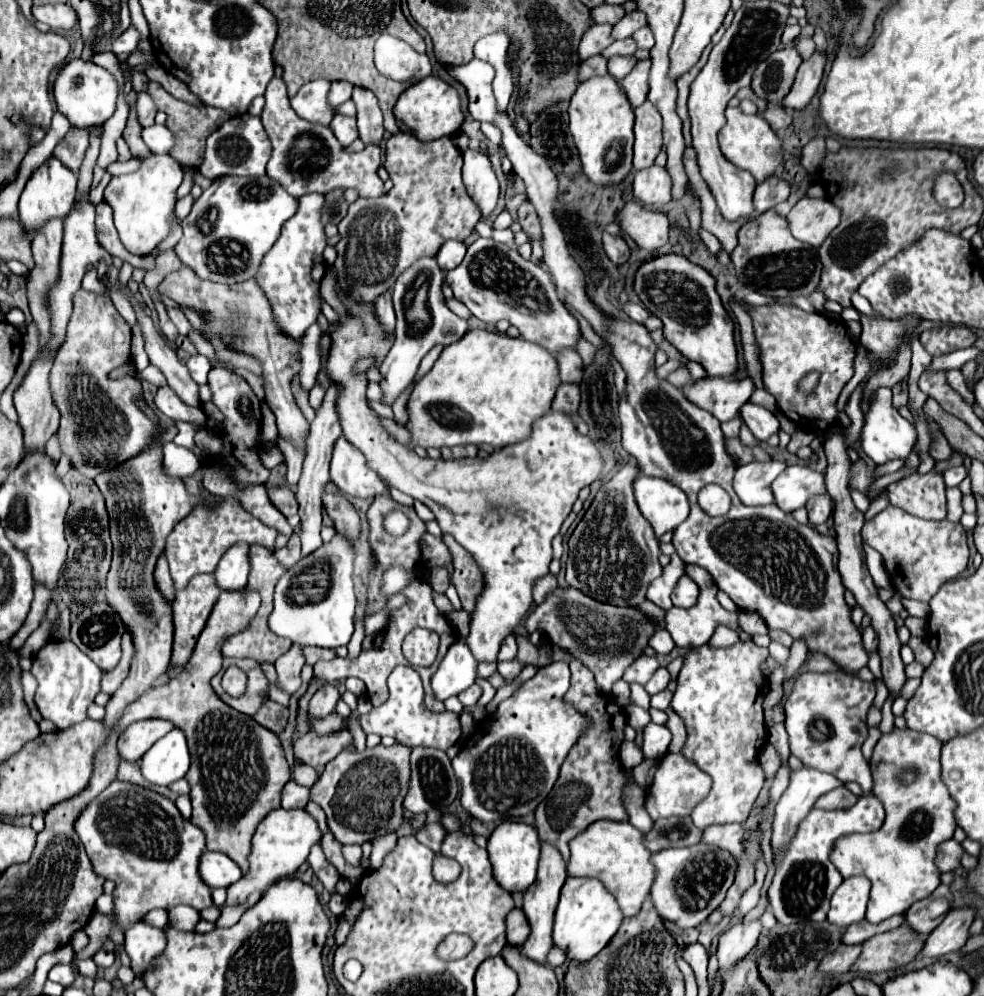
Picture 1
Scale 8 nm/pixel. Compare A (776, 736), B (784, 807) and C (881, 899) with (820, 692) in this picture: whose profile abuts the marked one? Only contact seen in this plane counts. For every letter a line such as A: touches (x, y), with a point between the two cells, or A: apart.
A: touches (788, 737)
B: touches (824, 772)
C: touches (871, 776)

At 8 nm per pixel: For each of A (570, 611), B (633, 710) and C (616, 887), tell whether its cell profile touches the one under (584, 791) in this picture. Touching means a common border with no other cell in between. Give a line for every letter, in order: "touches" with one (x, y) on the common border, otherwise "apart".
A: touches (593, 675)
B: touches (625, 714)
C: touches (586, 828)

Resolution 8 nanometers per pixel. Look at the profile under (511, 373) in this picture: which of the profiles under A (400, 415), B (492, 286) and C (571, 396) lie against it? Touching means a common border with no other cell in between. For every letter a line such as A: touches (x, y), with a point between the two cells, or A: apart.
A: touches (406, 408)
B: touches (538, 344)
C: touches (554, 395)

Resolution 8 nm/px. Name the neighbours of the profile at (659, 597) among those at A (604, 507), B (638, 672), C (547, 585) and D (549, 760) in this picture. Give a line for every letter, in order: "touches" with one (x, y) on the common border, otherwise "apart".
A: touches (652, 582)
B: apart
C: apart
D: apart

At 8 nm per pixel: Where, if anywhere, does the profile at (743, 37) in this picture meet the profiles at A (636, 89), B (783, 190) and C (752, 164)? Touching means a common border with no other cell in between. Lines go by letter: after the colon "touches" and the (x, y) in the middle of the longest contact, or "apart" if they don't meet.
A: apart
B: touches (752, 200)
C: touches (725, 155)

